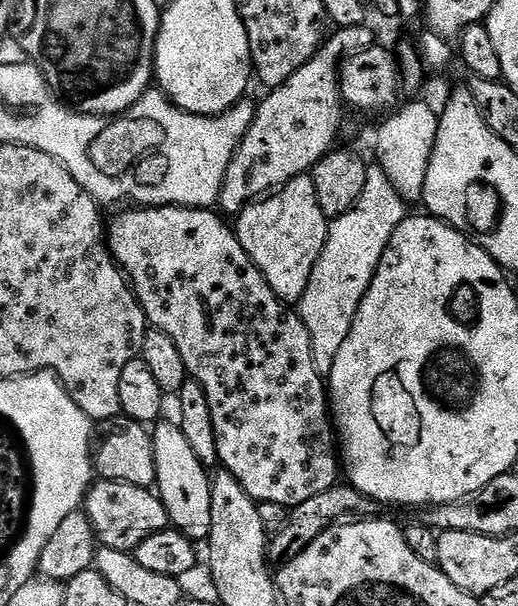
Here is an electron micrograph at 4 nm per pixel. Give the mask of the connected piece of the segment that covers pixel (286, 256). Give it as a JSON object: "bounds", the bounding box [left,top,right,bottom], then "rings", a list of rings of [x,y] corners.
{"bounds":[233,174,328,305],"rings":[[[305,174],[243,208],[234,220],[233,230],[275,296],[284,305],[295,305],[305,293],[305,285],[309,285],[317,257],[321,257],[328,226],[321,205],[317,205],[317,189],[313,189],[310,174]]]}

